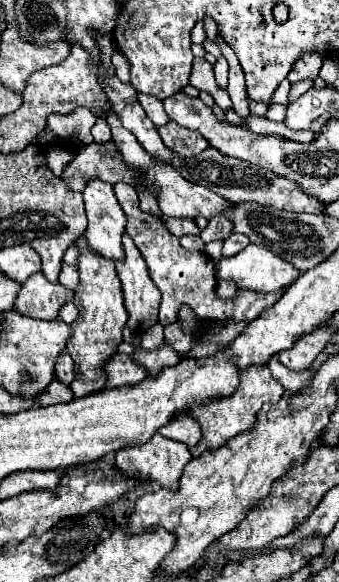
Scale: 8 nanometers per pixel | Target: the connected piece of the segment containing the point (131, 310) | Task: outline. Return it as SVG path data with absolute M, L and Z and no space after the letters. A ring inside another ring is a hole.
M127 232L123 236L123 250L125 258L117 260L115 268L123 286L123 300L129 314L127 326L133 332L139 332L141 328L145 332L149 326L157 322L161 294L147 272L147 264L141 252L137 250L135 242Z

